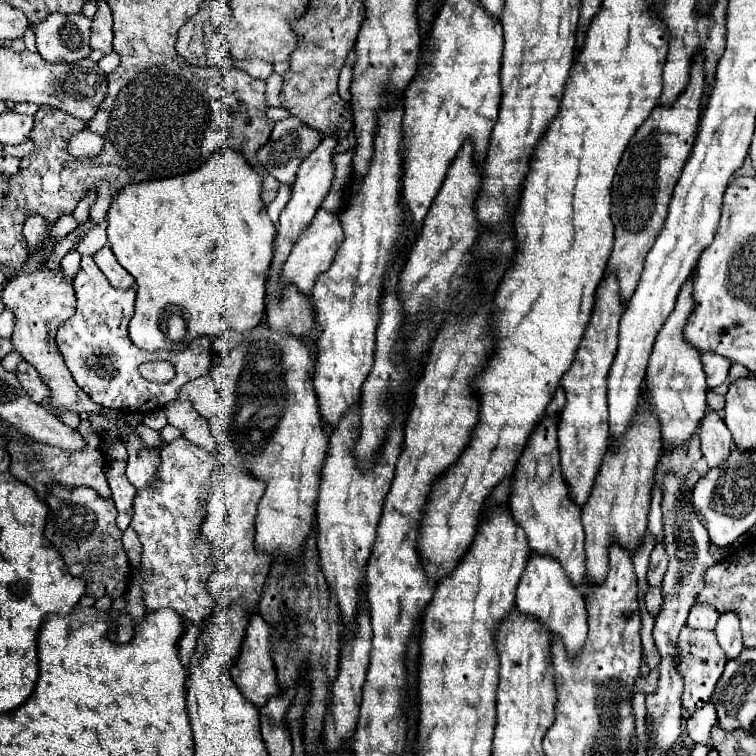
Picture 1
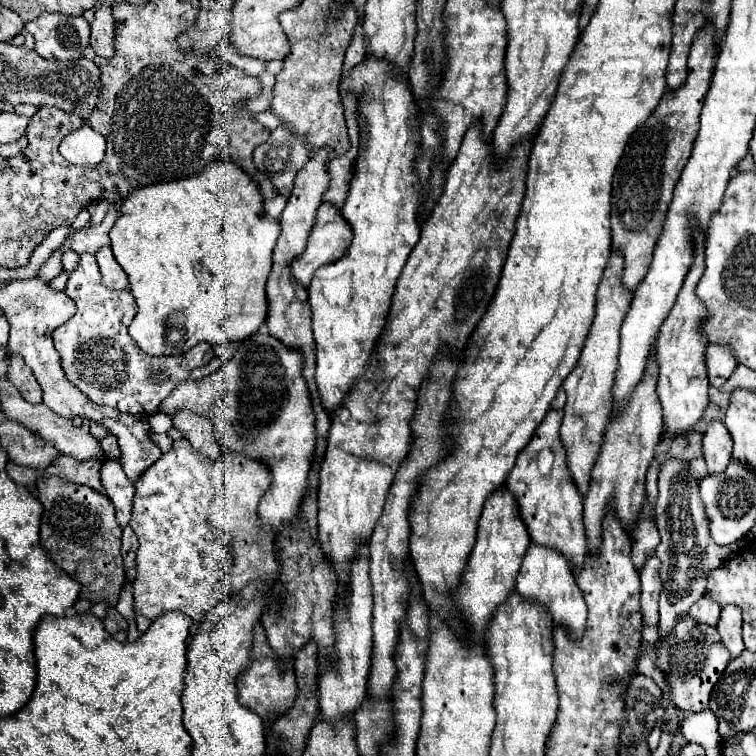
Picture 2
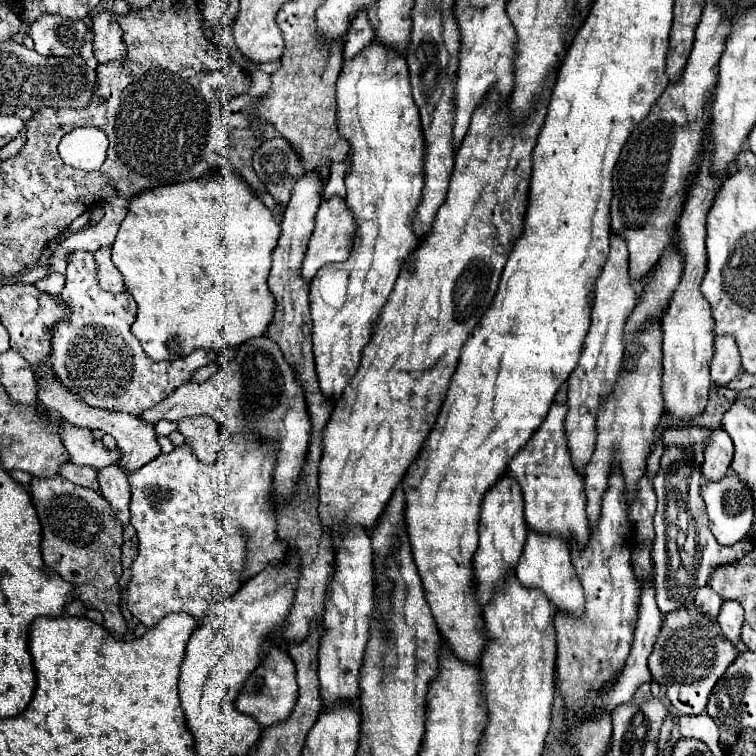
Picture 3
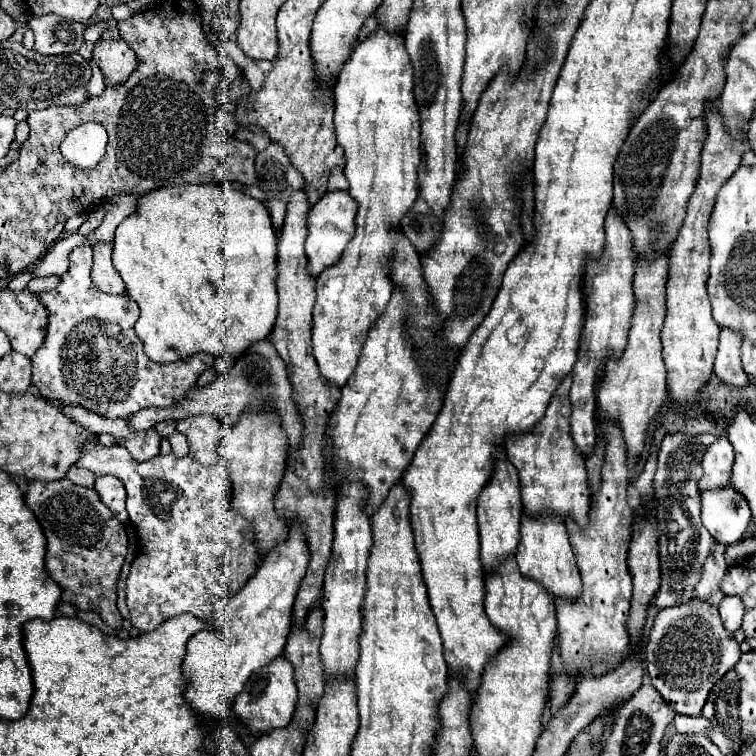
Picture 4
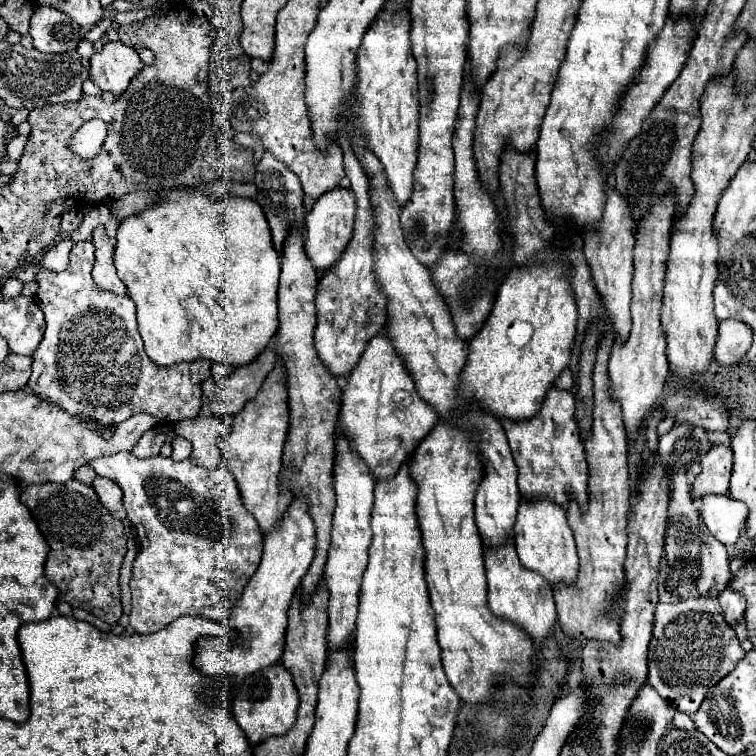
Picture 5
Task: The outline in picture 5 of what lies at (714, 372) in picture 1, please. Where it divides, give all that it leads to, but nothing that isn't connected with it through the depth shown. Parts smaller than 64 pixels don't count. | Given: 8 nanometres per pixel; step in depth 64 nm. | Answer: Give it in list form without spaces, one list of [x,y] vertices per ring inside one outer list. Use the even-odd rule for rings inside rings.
[[[724,320],[718,328],[718,342],[714,356],[726,368],[736,364],[752,344],[752,328],[740,320]]]

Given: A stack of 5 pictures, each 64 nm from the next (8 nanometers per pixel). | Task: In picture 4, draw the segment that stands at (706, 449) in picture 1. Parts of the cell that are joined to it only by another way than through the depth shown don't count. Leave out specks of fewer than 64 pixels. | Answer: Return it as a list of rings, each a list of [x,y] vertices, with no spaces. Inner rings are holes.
[[[722,434],[718,440],[706,450],[702,458],[702,468],[704,474],[698,480],[698,490],[718,490],[724,488],[730,480],[730,470],[734,464],[734,450],[732,444],[728,442],[728,436]]]

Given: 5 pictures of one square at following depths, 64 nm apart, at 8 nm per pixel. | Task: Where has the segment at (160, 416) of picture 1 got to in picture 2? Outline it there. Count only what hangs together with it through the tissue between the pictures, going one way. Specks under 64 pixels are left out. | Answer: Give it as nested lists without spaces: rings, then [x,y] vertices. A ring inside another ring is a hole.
[[[150,414],[150,416],[148,416],[148,422],[150,422],[152,430],[154,430],[154,432],[160,432],[160,434],[166,434],[166,432],[174,426],[172,418],[168,418],[166,414]]]

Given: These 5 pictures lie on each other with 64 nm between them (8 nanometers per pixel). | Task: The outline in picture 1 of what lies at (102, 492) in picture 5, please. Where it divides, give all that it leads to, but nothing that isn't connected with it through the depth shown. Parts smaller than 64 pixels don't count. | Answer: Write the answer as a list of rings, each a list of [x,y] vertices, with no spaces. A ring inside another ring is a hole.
[[[116,460],[108,462],[108,466],[106,466],[106,480],[112,490],[112,500],[118,508],[116,522],[118,522],[120,530],[126,530],[132,520],[132,502],[136,496],[136,488],[128,482],[124,470],[126,470],[126,464],[116,462]]]

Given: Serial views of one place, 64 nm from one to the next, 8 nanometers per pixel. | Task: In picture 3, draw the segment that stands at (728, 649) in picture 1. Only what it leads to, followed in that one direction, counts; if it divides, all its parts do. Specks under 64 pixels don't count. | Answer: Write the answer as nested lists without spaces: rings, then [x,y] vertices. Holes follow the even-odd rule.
[[[726,600],[720,608],[720,614],[718,614],[718,624],[724,632],[724,636],[738,646],[740,652],[746,651],[746,646],[742,640],[738,640],[740,636],[740,628],[742,628],[742,622],[744,622],[744,608],[740,606],[740,602],[736,600]]]

